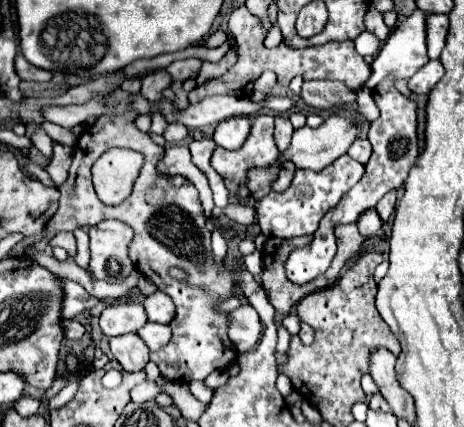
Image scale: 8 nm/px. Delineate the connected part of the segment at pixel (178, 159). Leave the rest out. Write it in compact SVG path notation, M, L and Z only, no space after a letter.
M174 144L174 146L166 146L166 152L162 156L162 160L158 162L158 172L162 172L166 178L170 176L184 176L186 180L190 180L198 192L200 192L200 200L202 200L202 206L206 210L206 226L210 232L214 232L214 224L210 222L210 216L212 216L212 210L214 210L214 200L212 200L212 190L208 186L208 180L206 176L192 164L190 160L190 150L188 146L182 146L182 144Z

